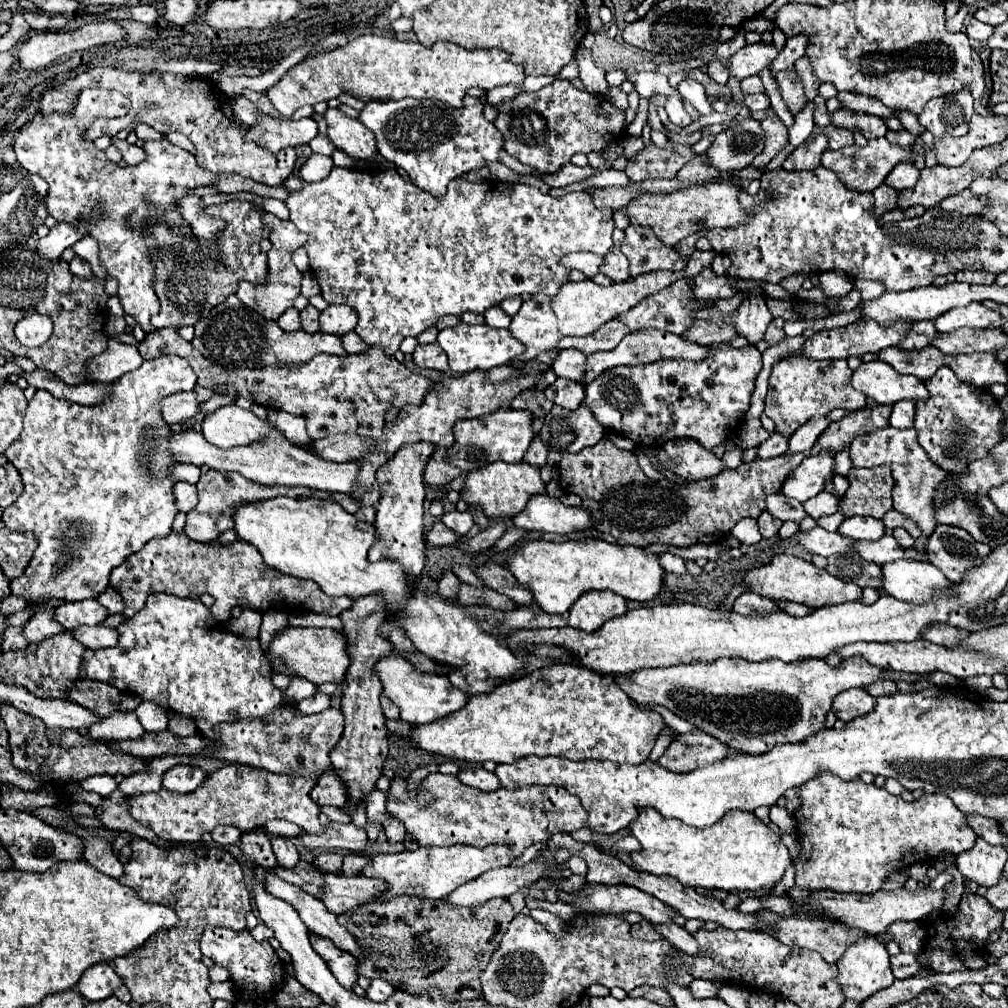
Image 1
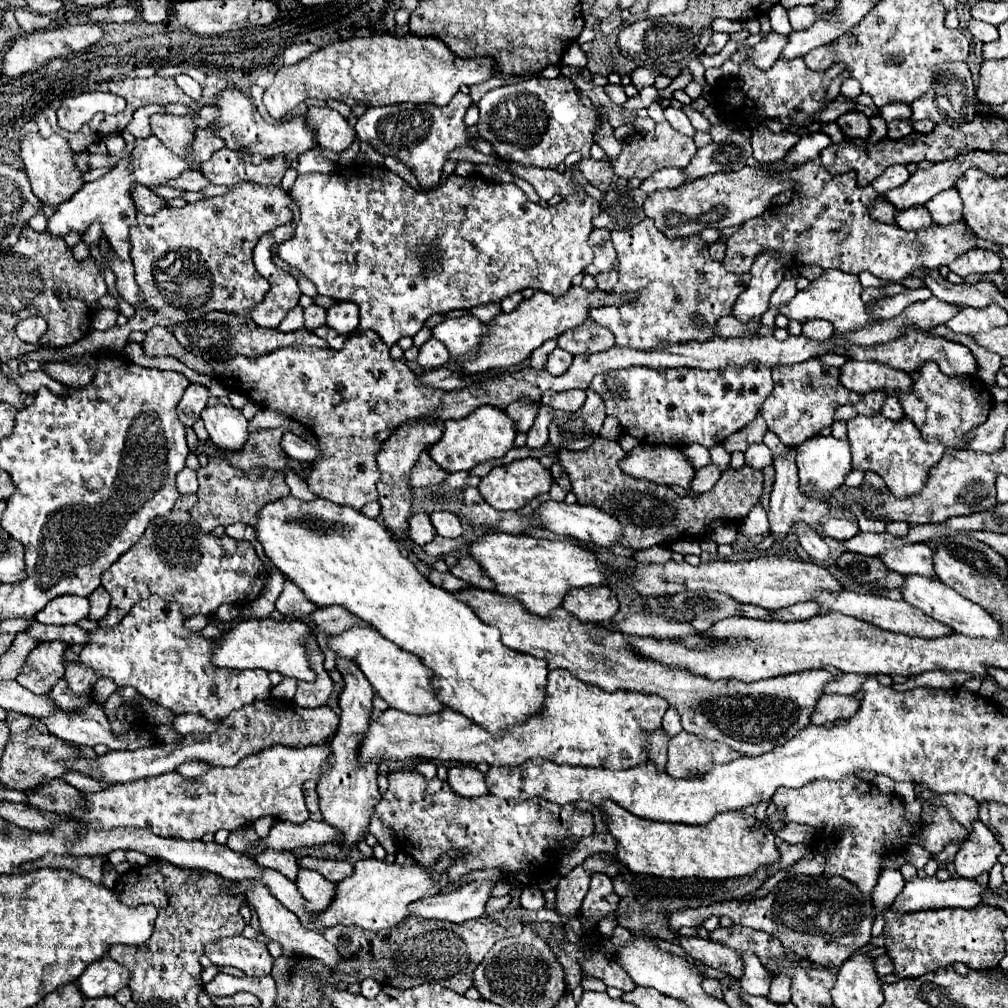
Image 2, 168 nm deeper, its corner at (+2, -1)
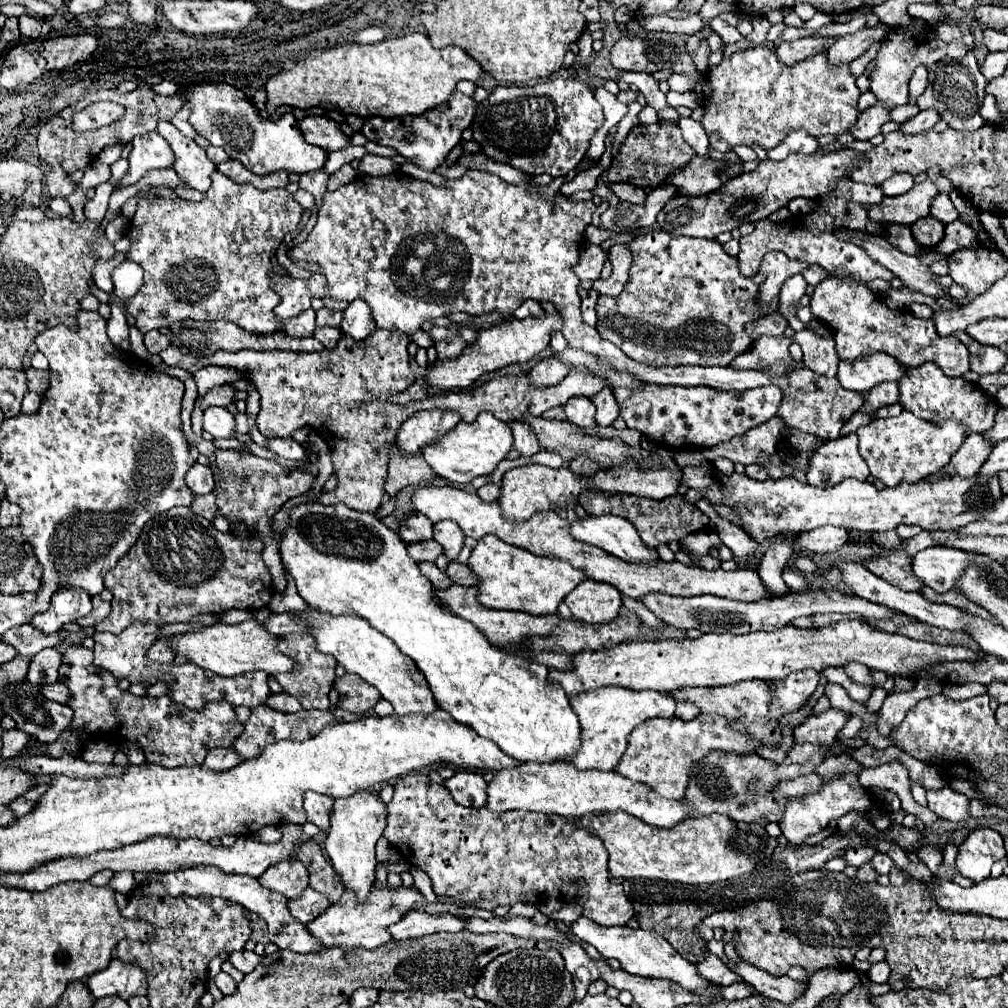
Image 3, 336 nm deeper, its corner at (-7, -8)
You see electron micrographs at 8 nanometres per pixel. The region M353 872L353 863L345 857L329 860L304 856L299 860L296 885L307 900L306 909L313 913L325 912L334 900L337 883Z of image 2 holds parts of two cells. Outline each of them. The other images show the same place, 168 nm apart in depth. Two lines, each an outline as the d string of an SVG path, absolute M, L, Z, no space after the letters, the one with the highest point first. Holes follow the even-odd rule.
M312 855L304 856L299 860L299 867L320 872L321 876L325 876L332 883L342 882L354 872L353 863L348 862L345 857L329 860L315 858Z
M299 867L296 885L307 900L306 909L313 913L322 913L328 909L334 900L337 887L337 883L330 882L320 872L302 867Z

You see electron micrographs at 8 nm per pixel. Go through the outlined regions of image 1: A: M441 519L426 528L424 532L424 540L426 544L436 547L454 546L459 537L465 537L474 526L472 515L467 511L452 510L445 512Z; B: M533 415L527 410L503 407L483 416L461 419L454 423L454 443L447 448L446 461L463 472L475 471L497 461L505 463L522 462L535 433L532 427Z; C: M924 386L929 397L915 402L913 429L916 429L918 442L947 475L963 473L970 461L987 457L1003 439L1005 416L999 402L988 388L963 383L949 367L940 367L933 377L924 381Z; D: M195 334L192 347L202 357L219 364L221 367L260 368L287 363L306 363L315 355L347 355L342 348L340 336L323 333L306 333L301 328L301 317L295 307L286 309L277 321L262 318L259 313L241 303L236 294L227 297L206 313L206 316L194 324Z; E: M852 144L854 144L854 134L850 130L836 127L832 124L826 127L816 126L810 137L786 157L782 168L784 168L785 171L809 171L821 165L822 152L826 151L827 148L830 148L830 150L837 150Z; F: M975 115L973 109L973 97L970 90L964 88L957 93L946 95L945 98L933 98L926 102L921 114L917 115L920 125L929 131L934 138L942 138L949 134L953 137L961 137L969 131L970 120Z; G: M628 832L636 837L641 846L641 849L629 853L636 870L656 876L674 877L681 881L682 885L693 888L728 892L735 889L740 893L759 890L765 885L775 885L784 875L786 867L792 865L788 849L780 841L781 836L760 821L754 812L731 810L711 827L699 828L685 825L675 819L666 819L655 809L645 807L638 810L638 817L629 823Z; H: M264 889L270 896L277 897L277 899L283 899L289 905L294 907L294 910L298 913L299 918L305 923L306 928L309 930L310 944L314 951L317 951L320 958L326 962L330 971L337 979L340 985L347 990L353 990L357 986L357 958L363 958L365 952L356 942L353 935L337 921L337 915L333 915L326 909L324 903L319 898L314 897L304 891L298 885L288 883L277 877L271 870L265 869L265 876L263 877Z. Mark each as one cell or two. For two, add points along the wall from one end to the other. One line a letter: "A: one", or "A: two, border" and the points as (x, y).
A: two, border (440, 519), (447, 528), (459, 536)
B: one
C: one
D: two, border (278, 322), (286, 331), (294, 331), (301, 328)
E: two, border (809, 138), (822, 133), (828, 139), (829, 147)
F: one
G: one
H: two, border (309, 932), (311, 931), (327, 938), (356, 958)

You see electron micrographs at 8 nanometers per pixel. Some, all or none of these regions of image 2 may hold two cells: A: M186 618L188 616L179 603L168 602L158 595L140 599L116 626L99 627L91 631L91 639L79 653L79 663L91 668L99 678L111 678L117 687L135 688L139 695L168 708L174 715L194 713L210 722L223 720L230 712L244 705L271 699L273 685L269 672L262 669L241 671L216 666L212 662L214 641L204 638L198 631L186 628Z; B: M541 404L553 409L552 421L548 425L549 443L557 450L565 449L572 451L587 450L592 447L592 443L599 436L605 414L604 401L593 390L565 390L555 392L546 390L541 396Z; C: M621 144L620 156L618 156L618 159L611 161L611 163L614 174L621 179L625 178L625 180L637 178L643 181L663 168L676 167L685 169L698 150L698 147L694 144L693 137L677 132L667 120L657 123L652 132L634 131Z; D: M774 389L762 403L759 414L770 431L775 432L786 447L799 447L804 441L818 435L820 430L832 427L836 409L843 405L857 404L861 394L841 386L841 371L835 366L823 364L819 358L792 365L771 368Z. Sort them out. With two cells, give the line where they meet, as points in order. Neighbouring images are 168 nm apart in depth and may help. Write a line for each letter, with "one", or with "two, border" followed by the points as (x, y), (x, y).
A: one
B: two, border (586, 391), (585, 399), (577, 410), (553, 409)
C: one
D: one

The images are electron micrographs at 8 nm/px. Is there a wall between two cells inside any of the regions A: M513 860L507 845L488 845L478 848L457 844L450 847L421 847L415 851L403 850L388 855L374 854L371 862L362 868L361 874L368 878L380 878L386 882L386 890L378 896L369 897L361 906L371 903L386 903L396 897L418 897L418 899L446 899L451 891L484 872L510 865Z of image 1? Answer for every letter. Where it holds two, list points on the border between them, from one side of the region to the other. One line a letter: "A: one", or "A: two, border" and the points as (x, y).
A: one

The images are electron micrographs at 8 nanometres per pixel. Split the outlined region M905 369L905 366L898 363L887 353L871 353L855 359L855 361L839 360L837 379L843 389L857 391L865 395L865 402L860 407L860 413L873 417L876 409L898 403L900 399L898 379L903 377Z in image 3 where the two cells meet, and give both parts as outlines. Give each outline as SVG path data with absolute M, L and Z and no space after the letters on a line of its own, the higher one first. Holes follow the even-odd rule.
M871 353L855 361L839 360L837 379L843 389L865 395L878 383L898 382L905 374L905 369L887 353Z
M898 382L878 383L876 387L866 392L864 398L865 402L860 407L860 413L873 417L876 409L898 403L900 399Z

